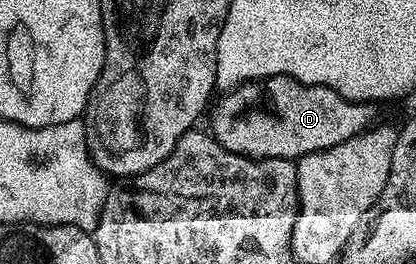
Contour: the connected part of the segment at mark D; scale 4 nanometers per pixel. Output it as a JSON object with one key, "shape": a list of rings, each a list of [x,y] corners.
{"shape":[[[288,74],[242,82],[231,92],[221,94],[210,110],[210,133],[222,148],[247,158],[299,160],[310,152],[345,142],[373,121],[369,103],[348,102],[330,88],[307,86]]]}

